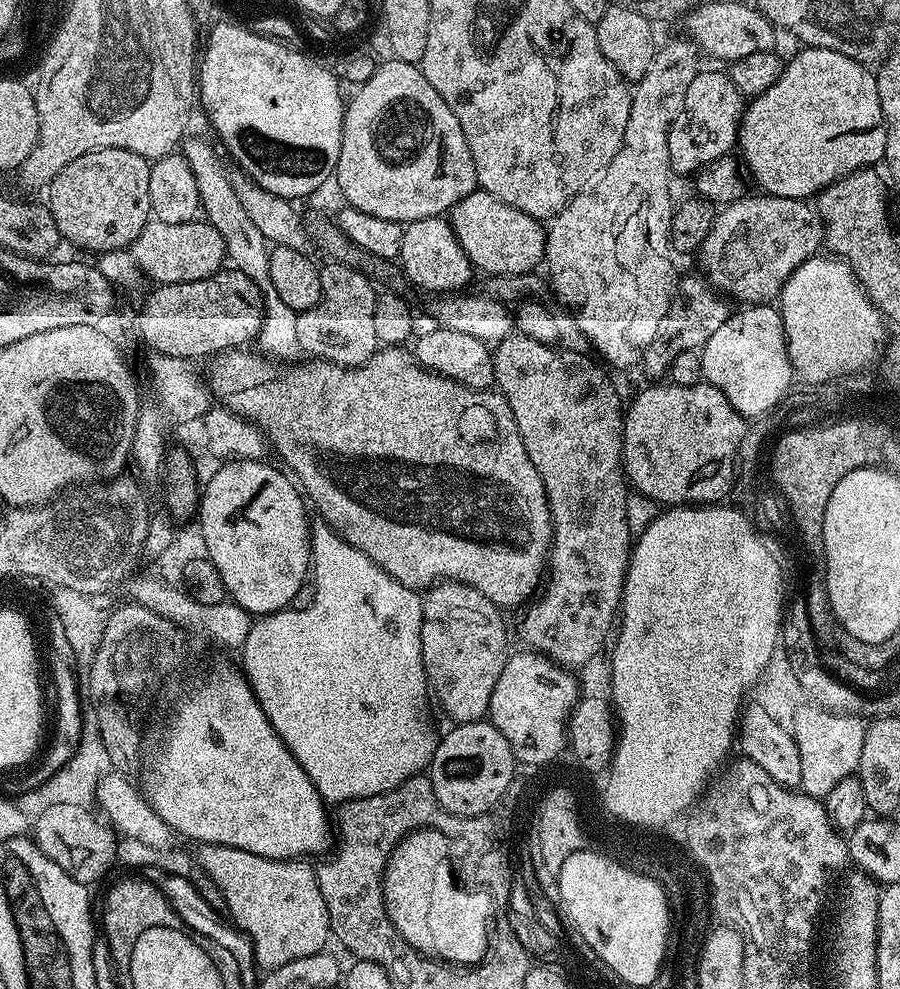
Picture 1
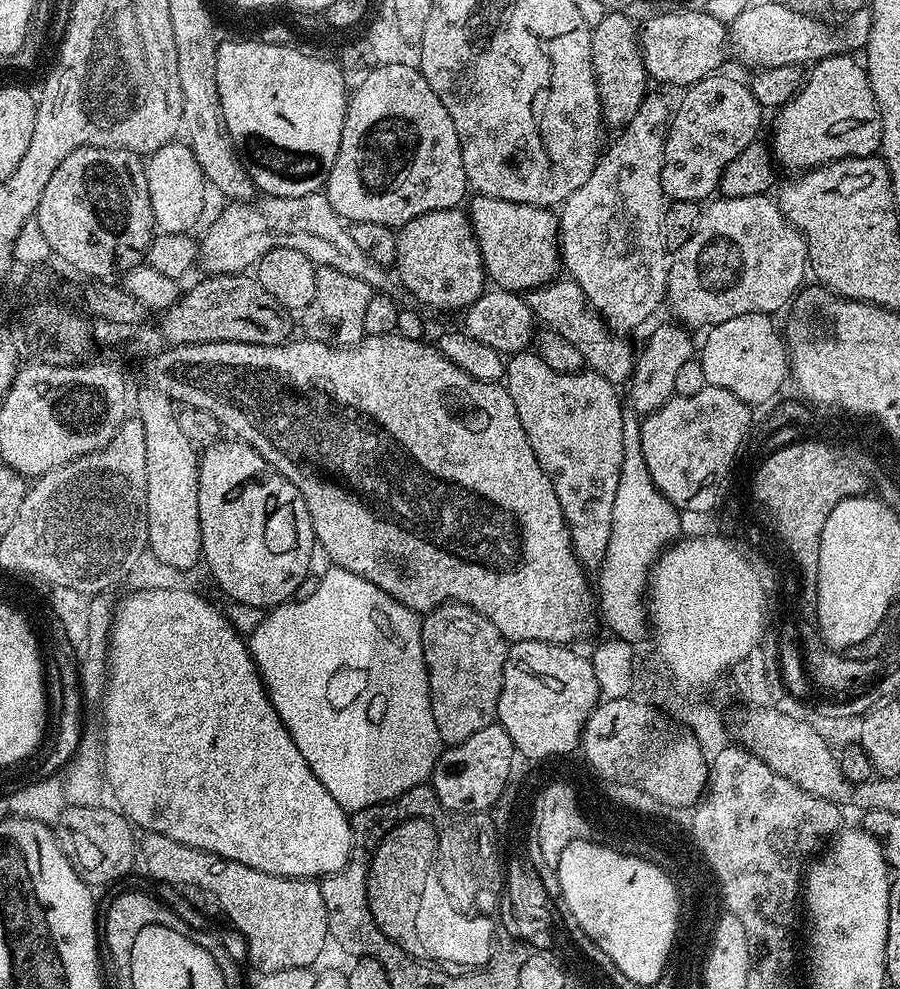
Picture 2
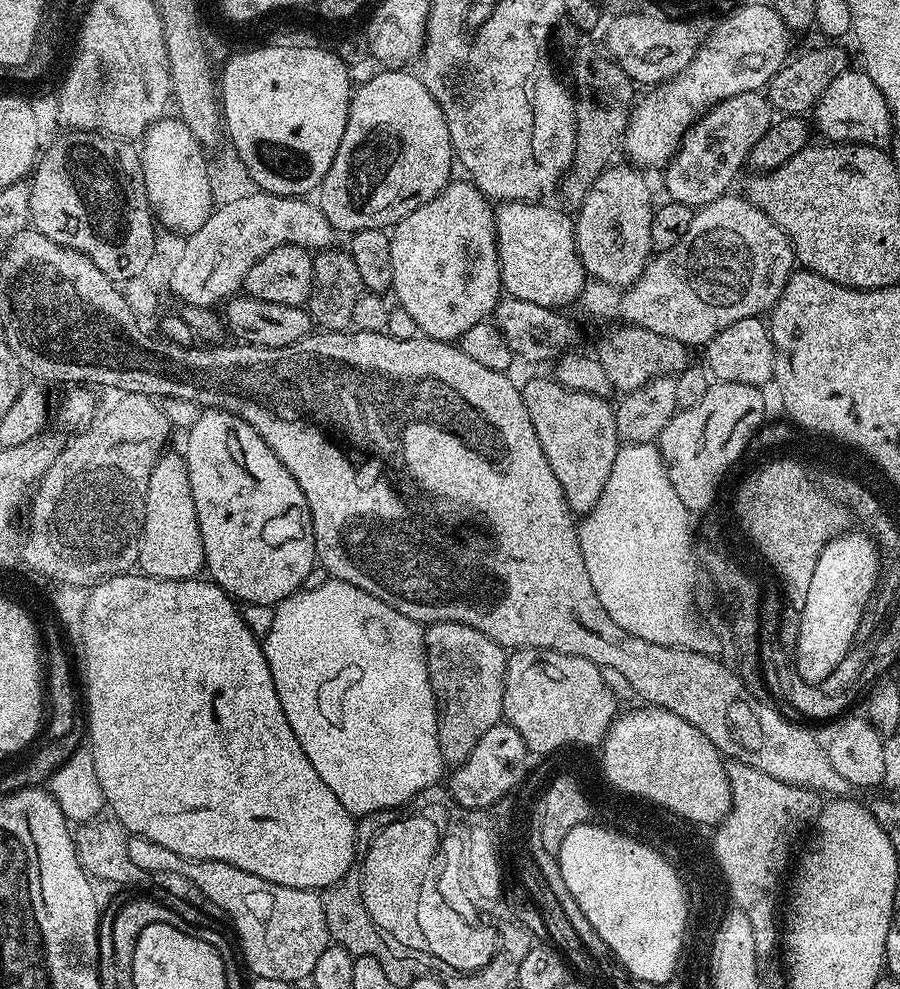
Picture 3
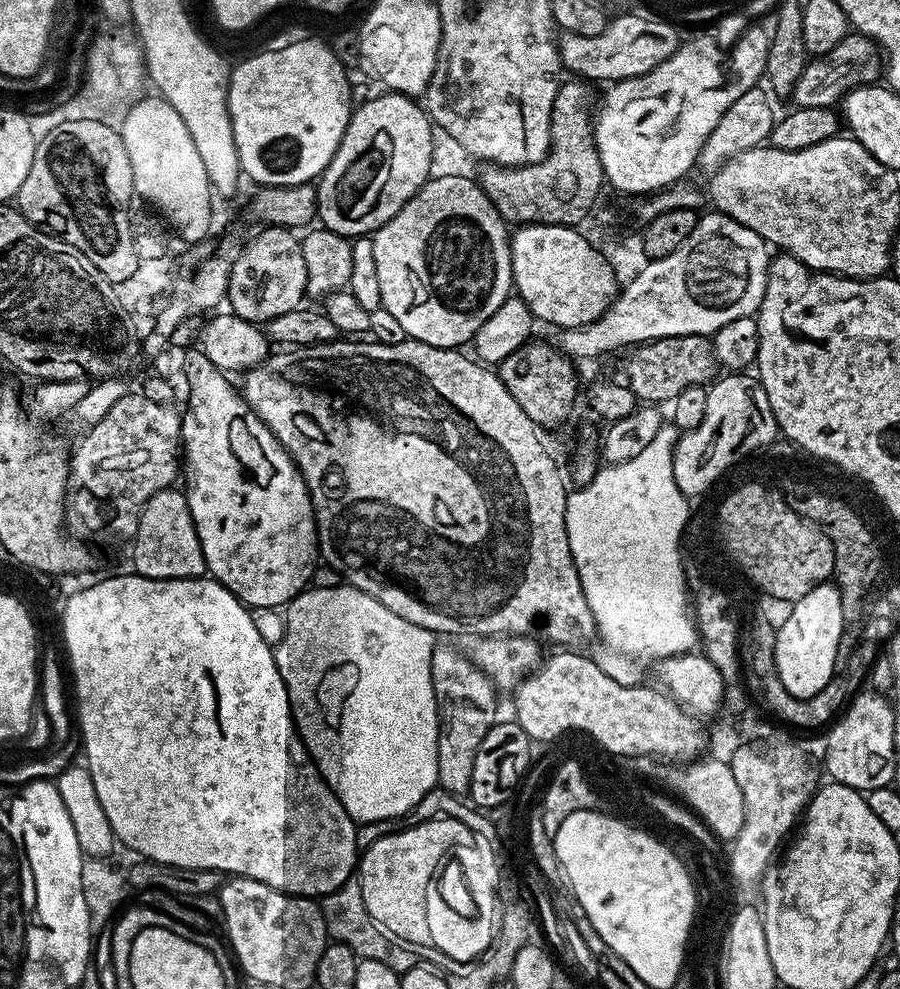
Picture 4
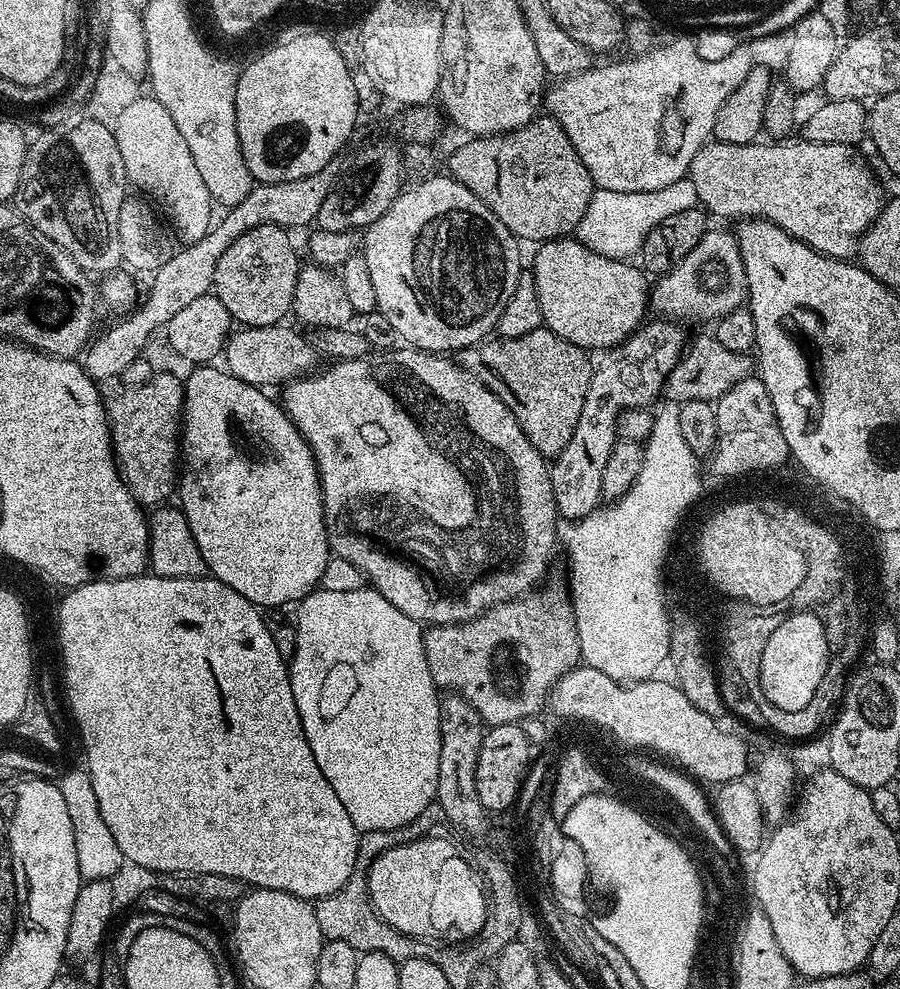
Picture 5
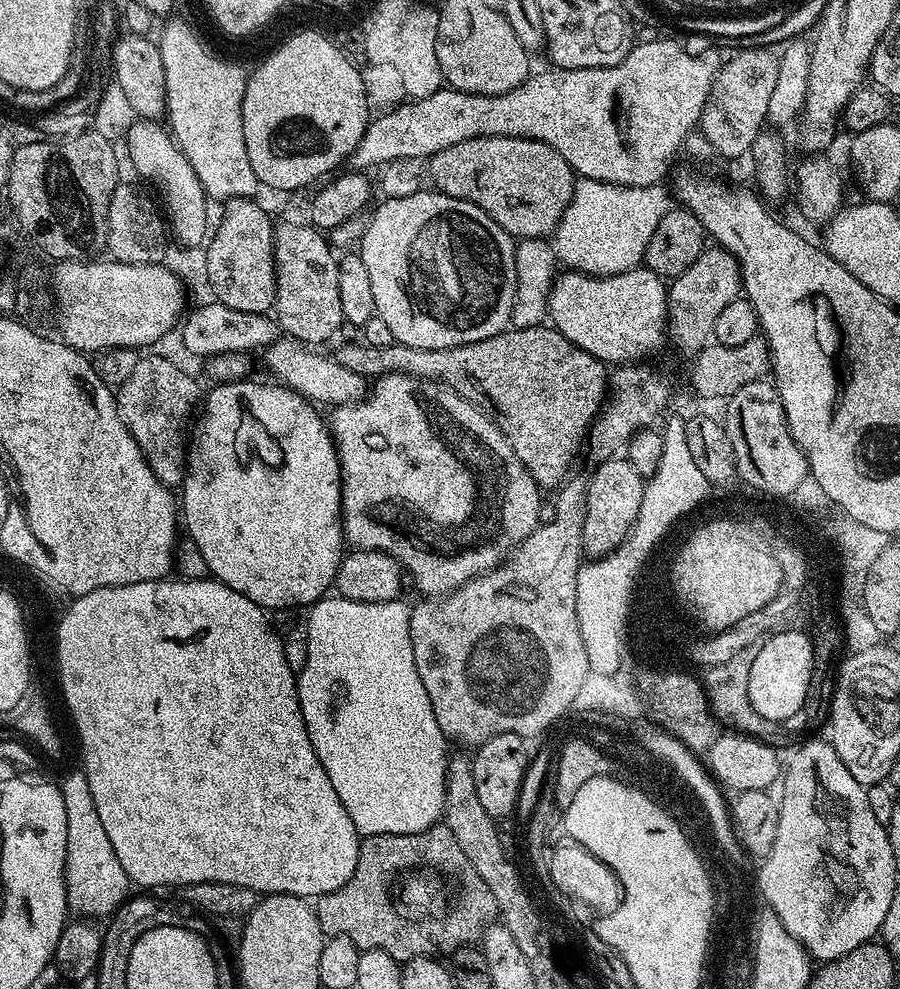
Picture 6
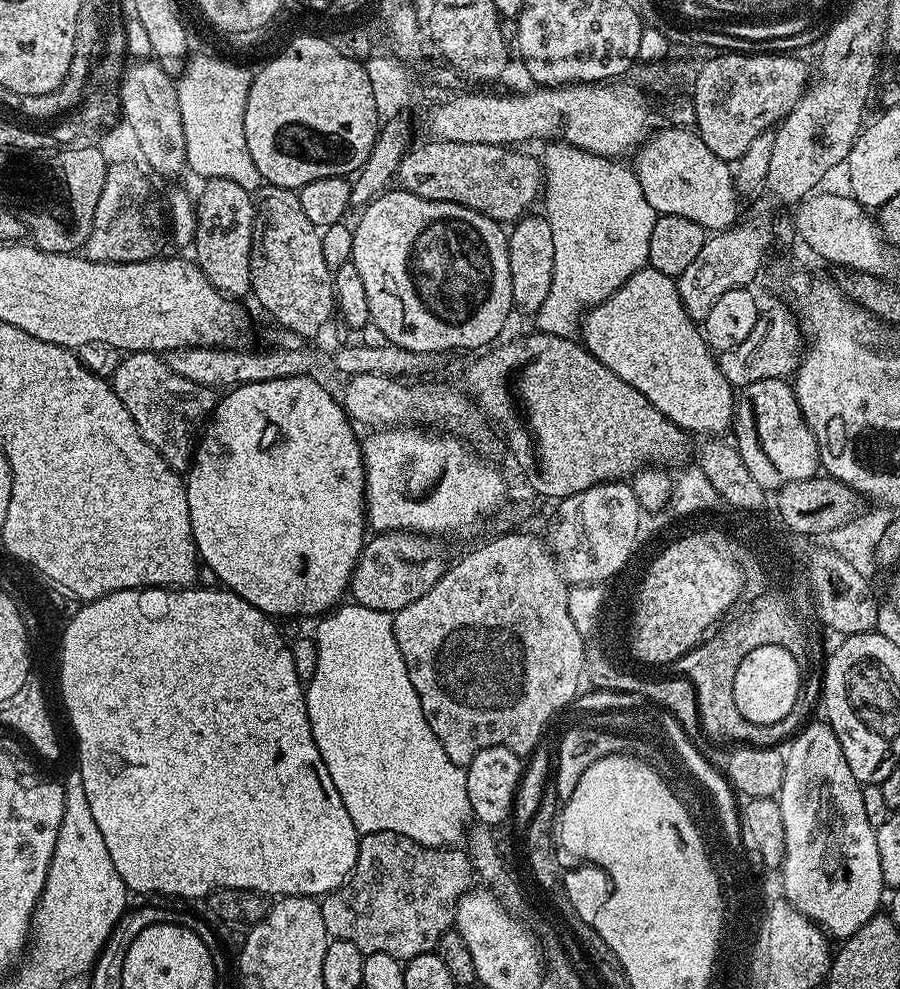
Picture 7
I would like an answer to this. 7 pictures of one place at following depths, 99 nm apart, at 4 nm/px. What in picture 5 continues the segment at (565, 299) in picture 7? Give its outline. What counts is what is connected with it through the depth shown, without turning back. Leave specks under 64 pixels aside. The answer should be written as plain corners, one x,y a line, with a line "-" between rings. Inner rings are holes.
687,178
670,182
670,186
662,190
615,192
602,188
593,191
590,206
586,206
586,214
582,214
582,222
578,222
574,236
590,250
594,250
594,254
628,260
639,253
646,234
650,234
650,230
654,230
662,218
679,214
681,210
690,210
697,204
698,194
694,191
694,182

